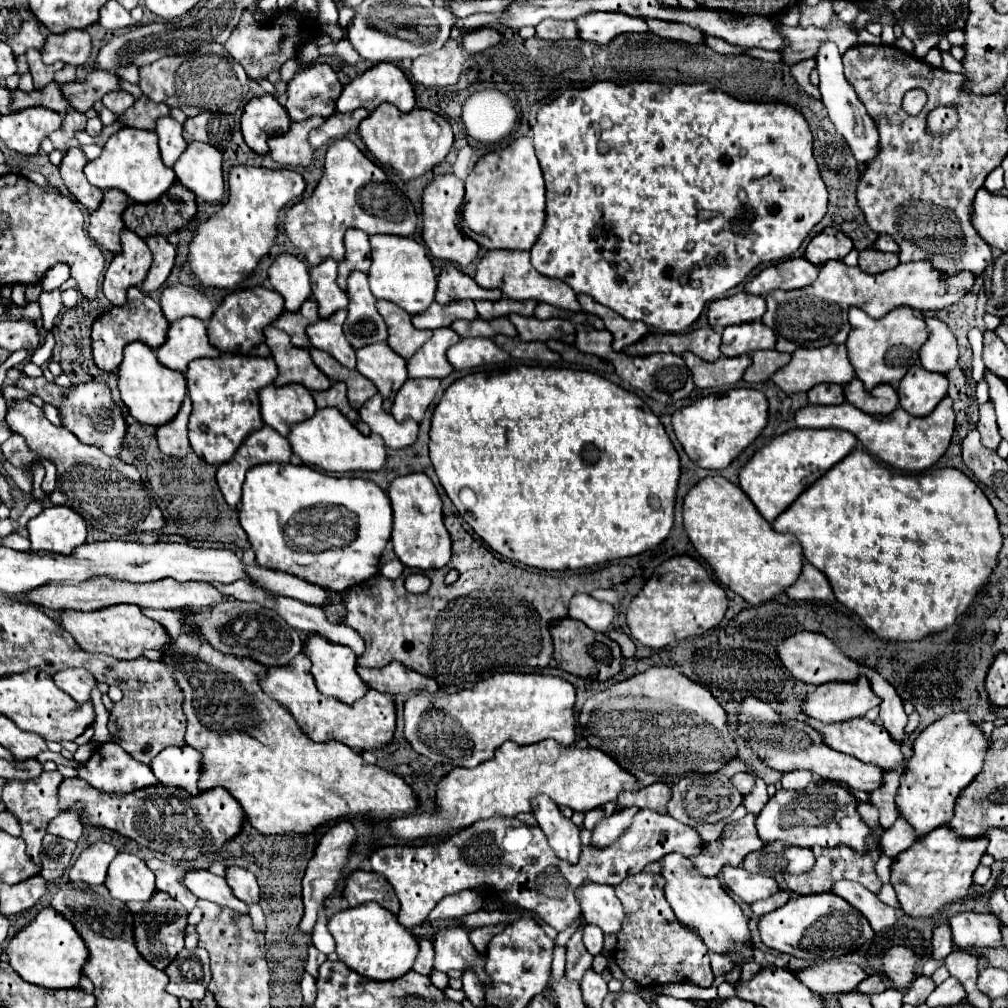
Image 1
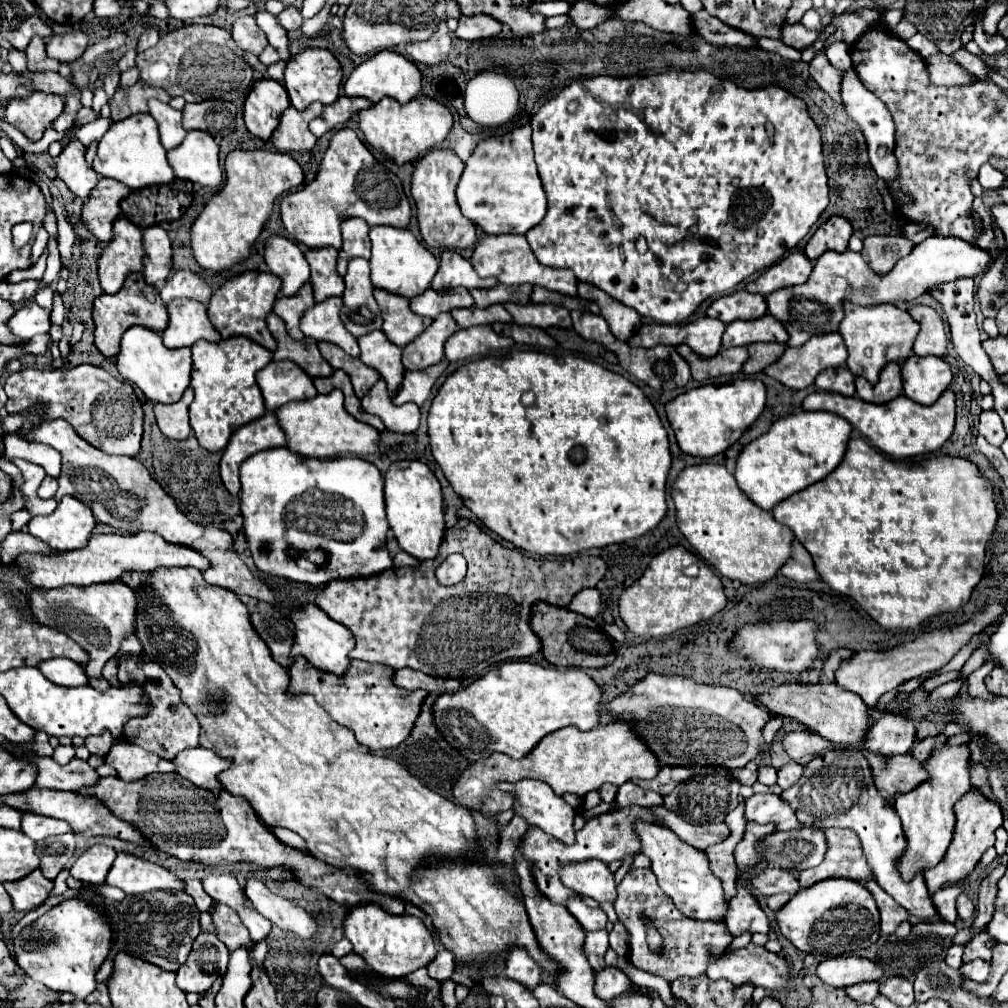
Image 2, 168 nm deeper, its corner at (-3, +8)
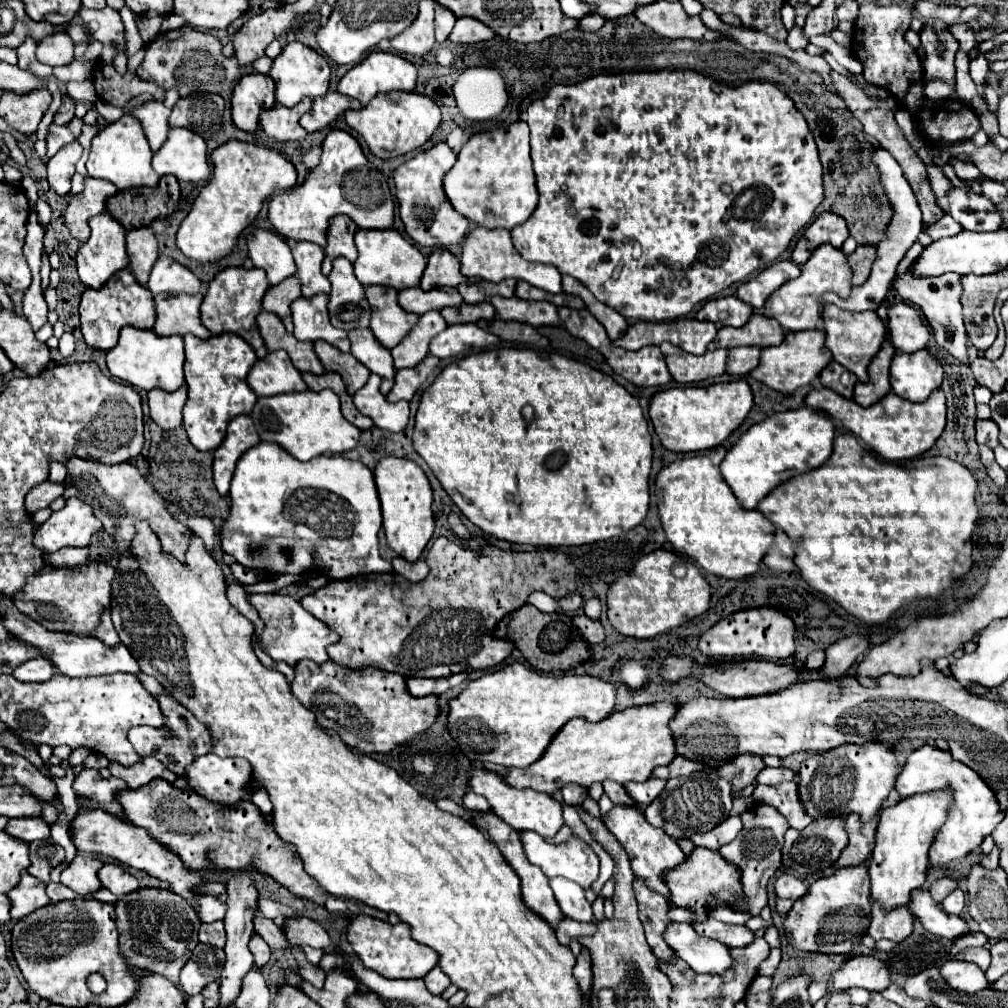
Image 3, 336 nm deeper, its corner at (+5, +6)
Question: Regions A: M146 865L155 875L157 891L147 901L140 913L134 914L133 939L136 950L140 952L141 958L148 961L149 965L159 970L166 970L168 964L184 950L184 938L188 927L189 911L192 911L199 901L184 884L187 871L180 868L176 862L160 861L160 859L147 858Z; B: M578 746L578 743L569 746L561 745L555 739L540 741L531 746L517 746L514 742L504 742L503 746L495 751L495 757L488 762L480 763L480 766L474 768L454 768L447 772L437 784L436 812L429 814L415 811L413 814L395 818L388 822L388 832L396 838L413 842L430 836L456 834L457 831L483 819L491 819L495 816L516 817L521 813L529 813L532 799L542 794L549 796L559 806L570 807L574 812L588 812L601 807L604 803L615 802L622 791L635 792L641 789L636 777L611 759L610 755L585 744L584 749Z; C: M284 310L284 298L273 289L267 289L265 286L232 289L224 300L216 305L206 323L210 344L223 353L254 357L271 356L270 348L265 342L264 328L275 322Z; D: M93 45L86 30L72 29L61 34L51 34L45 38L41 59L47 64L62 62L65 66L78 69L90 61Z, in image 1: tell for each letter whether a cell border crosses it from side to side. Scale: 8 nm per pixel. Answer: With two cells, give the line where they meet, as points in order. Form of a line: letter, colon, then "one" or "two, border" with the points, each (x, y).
A: two, border (157, 890), (167, 892), (188, 912)
B: one
C: one
D: one

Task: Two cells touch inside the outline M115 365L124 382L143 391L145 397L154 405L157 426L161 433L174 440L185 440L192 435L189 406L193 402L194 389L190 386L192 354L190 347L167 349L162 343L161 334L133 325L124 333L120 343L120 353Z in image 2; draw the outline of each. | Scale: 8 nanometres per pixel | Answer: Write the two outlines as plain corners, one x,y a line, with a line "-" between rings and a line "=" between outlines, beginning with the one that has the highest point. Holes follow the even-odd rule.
133,325
124,333
120,343
120,353
115,358
115,365
122,381
138,387
154,404
176,403
187,386
190,386
192,370
190,347
167,349
162,343
161,334
141,325
=
187,386
185,392
176,403
155,404
154,413
157,419
157,426
161,433
174,440
185,440
192,435
190,425
189,406
193,402
194,389

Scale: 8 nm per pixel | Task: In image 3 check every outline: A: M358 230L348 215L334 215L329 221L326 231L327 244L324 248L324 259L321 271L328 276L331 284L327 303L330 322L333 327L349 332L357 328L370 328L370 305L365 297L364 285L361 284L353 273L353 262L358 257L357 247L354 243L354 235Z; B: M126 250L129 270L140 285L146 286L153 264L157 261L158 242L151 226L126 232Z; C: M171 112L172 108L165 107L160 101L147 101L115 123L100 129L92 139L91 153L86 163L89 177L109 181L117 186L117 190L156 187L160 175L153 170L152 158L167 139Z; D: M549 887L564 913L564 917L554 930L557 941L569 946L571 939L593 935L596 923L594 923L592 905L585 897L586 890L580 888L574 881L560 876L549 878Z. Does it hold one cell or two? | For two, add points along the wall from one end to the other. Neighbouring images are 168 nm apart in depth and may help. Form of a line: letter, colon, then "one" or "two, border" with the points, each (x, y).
A: two, border (352, 262), (344, 256), (337, 257), (331, 263), (328, 275)
B: one
C: two, border (129, 114), (139, 121), (153, 154)
D: two, border (564, 916), (568, 915), (579, 921), (593, 922)

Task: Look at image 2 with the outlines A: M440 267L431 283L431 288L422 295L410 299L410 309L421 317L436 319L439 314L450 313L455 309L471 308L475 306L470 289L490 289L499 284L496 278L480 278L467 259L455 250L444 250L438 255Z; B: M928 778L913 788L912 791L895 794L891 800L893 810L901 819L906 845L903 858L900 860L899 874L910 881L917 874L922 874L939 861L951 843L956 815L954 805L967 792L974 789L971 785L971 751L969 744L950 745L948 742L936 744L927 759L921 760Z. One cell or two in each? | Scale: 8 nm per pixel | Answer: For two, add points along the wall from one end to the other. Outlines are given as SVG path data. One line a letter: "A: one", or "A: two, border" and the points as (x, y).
A: two, border (431, 288), (444, 290), (464, 286), (469, 290)
B: one

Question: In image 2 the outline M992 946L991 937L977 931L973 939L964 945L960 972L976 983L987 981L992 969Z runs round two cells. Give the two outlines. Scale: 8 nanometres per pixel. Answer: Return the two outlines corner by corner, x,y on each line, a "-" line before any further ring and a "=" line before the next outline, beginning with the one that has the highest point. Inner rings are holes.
977,931
970,941
964,945
962,955
962,964
971,963
977,959
992,962
992,946
991,937
982,931
=
982,959
971,961
971,963
962,964
960,972
966,975
966,978
972,979
976,983
983,983
987,981
988,975
992,969
992,964

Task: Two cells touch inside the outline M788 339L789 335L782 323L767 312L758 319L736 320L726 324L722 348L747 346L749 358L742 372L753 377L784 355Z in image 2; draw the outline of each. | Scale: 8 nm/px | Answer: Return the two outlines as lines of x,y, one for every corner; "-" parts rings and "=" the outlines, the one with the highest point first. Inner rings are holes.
767,312
758,319
750,321
736,320
726,324
722,335
722,348
748,346
757,342
787,344
789,335
778,319
=
757,342
747,346
749,358
745,361
742,372
748,377
764,372
765,367
775,363
784,355
786,344
772,342

